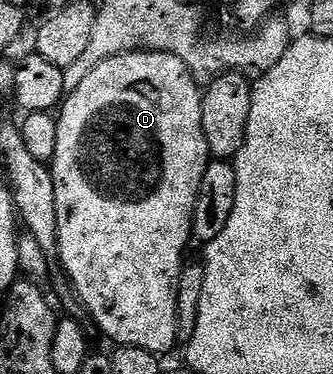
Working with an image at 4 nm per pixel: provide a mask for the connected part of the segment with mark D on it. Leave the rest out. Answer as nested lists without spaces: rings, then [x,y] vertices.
[[[138,51],[118,54],[97,63],[97,67],[78,84],[77,89],[66,94],[57,113],[57,151],[49,162],[49,168],[55,180],[57,191],[57,235],[59,251],[57,260],[63,264],[71,285],[77,296],[83,300],[89,316],[95,325],[116,346],[141,347],[156,355],[164,355],[180,340],[179,320],[177,319],[177,290],[179,273],[185,264],[188,252],[187,240],[192,240],[191,224],[193,207],[197,203],[197,191],[201,187],[201,175],[212,161],[209,143],[203,130],[203,93],[194,82],[190,69],[177,55],[164,52]]]

